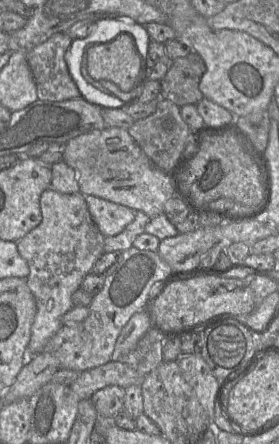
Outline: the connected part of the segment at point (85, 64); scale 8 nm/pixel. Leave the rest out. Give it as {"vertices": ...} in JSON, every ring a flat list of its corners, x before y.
{"vertices":[[123,32,117,37,111,43,88,47,82,58,81,73,85,80,98,90,120,99,132,99,135,96,134,88,142,74,143,62,133,38]]}

